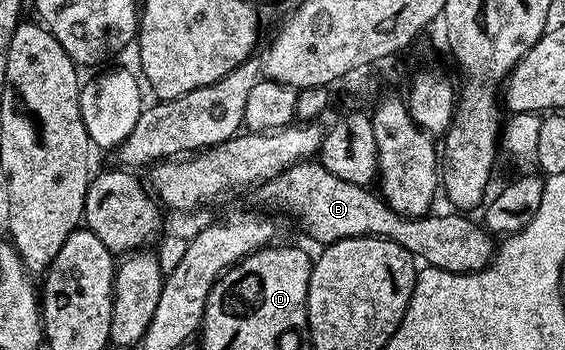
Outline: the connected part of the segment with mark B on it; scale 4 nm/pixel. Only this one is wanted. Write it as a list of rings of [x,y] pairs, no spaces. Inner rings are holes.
[[[316,160],[301,161],[297,165],[272,177],[267,182],[269,201],[277,209],[290,213],[293,217],[301,217],[301,225],[314,237],[321,241],[322,246],[332,241],[348,237],[382,237],[388,241],[399,243],[408,253],[412,253],[418,262],[434,269],[442,269],[448,273],[479,273],[493,259],[495,241],[488,229],[472,221],[472,216],[462,215],[457,211],[448,211],[442,217],[426,215],[424,217],[402,217],[401,214],[387,204],[385,198],[378,195],[372,188],[355,183],[347,183],[347,179],[339,179],[331,175]]]

